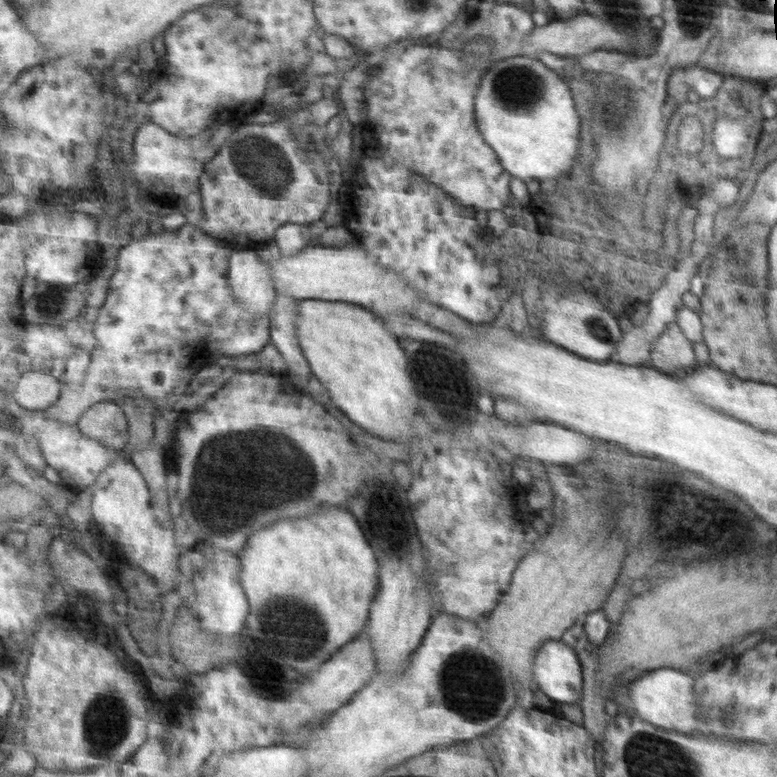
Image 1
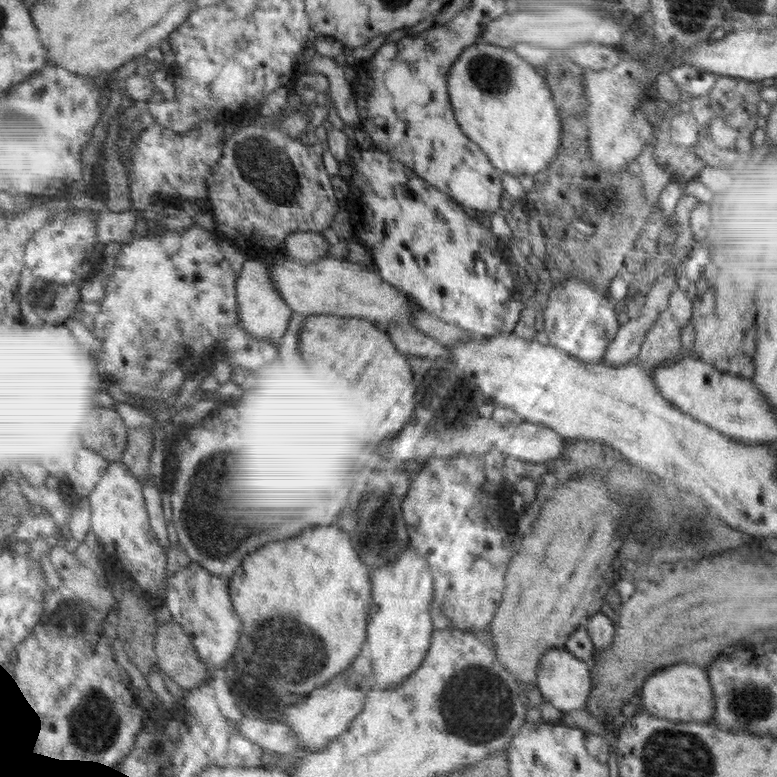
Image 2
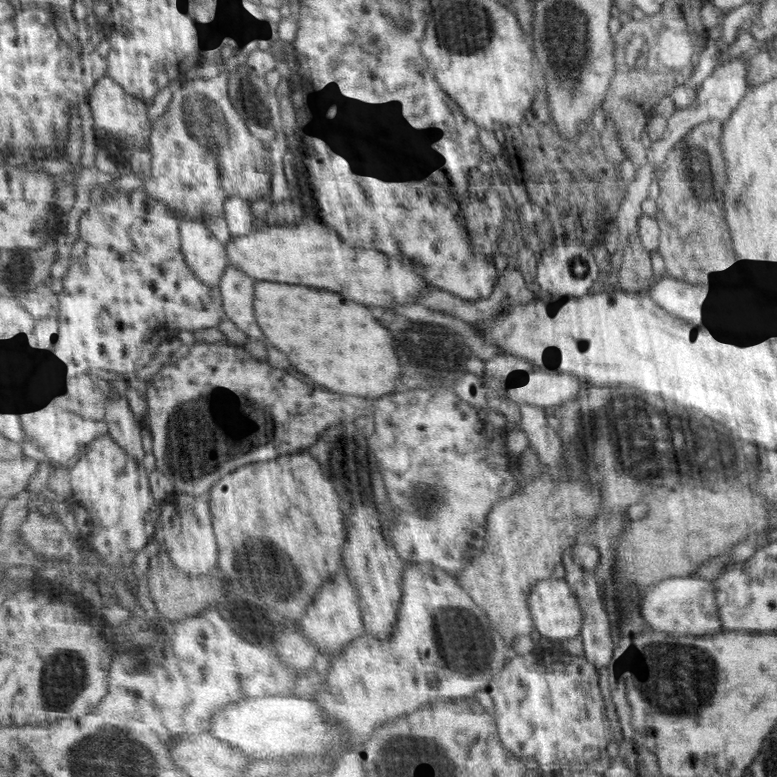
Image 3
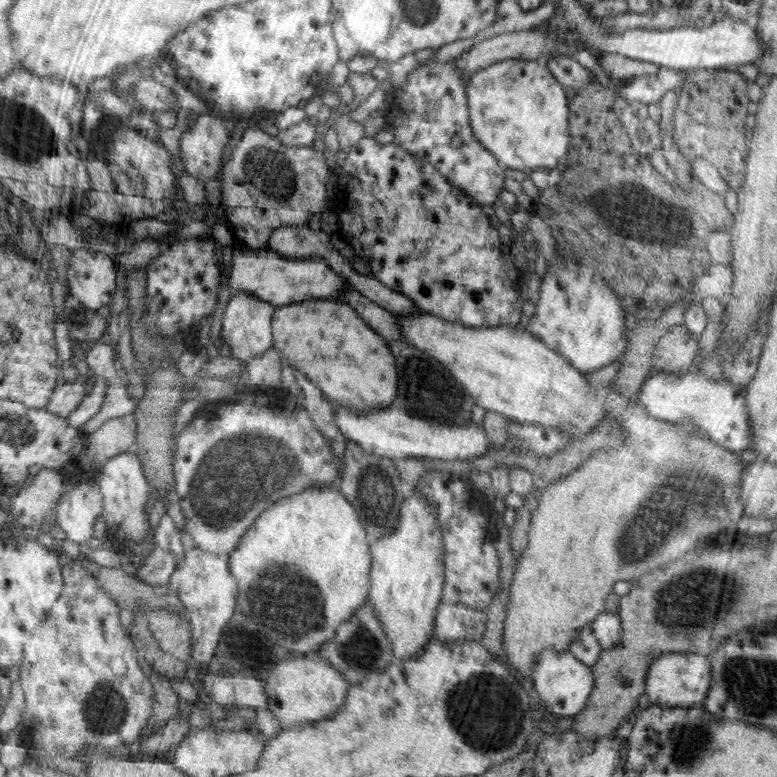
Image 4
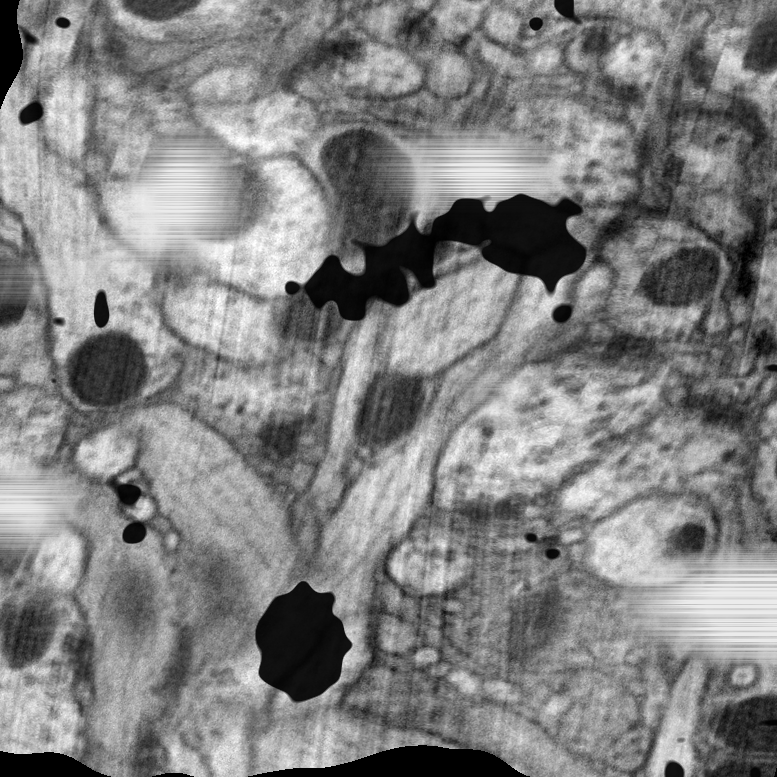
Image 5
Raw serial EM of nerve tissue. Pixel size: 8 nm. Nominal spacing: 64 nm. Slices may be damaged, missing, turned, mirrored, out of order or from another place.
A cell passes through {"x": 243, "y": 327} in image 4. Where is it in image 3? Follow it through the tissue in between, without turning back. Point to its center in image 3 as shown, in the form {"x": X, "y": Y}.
{"x": 208, "y": 256}

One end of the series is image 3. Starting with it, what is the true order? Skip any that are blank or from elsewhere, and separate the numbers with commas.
3, 1, 2, 5, 4

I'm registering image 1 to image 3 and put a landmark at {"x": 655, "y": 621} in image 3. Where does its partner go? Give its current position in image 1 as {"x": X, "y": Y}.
{"x": 647, "y": 710}

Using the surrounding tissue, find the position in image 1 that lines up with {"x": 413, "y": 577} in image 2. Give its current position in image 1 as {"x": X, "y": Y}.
{"x": 418, "y": 563}

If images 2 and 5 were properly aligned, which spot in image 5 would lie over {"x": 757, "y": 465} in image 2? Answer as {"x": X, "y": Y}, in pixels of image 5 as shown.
{"x": 251, "y": 705}

